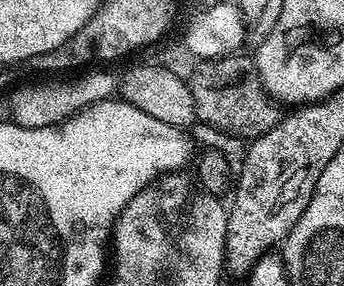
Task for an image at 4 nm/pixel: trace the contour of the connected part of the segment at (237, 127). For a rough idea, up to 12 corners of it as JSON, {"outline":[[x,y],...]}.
{"outline":[[226,54],[192,79],[197,122],[244,140],[281,121],[254,59]]}

